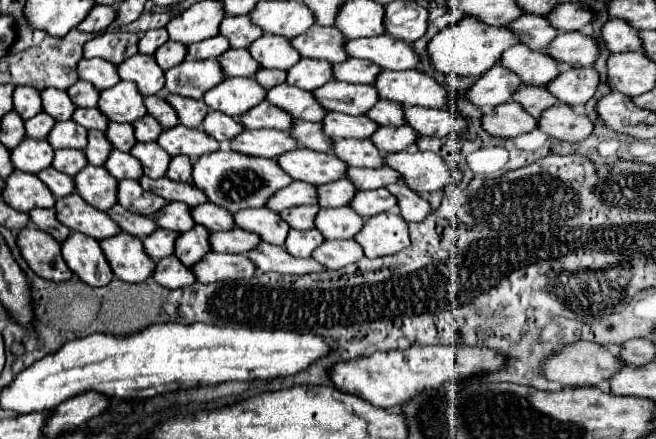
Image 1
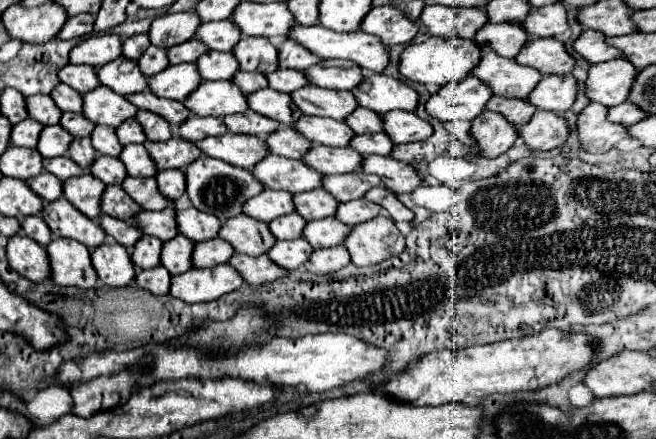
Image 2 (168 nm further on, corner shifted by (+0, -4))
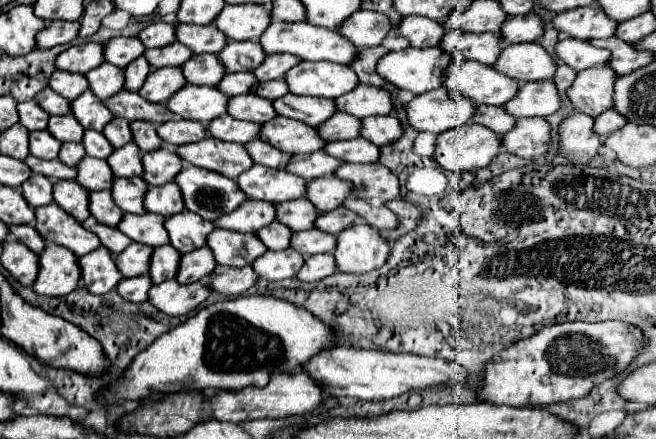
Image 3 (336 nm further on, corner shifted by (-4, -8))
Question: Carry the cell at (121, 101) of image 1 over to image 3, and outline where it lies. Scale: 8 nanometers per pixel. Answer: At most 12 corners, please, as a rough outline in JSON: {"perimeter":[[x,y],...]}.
{"perimeter":[[92,91],[72,101],[84,129],[102,131],[112,111]]}

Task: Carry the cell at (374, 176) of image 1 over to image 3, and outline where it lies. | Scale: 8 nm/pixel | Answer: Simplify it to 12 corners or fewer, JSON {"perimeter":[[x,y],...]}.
{"perimeter":[[338,177],[308,183],[306,197],[322,211],[340,207],[350,185]]}

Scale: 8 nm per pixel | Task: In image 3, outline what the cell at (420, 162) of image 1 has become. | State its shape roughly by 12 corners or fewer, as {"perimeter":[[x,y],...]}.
{"perimeter":[[346,163],[336,177],[354,185],[354,197],[392,201],[400,181],[380,163]]}

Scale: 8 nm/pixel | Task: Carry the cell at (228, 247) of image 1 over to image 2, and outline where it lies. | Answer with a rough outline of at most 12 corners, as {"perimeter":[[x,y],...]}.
{"perimeter":[[200,241],[192,251],[192,267],[226,263],[232,249],[224,241]]}

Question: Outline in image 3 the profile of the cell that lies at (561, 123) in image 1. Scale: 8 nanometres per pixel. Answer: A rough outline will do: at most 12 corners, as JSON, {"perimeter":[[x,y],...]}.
{"perimeter":[[544,117],[518,119],[502,145],[518,157],[542,157],[550,147]]}

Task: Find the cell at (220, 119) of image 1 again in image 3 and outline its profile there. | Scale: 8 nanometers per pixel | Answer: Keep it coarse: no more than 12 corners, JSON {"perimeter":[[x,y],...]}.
{"perimeter":[[172,119],[158,127],[162,141],[180,147],[208,137],[204,123]]}

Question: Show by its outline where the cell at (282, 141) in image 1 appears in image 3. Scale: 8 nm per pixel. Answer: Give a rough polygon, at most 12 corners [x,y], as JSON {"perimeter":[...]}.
{"perimeter":[[214,137],[178,147],[190,165],[236,179],[254,165],[244,145]]}

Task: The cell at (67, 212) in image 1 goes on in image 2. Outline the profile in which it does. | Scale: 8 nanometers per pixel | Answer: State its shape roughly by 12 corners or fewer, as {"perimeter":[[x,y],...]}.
{"perimeter":[[64,197],[42,207],[54,237],[74,239],[88,249],[106,239],[96,221]]}

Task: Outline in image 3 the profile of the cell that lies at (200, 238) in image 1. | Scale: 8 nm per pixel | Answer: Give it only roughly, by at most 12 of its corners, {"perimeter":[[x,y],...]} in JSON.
{"perimeter":[[172,245],[156,247],[150,259],[154,283],[174,279],[180,253]]}

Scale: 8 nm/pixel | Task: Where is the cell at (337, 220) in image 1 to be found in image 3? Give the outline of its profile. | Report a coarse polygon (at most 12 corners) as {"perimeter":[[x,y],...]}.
{"perimeter":[[318,229],[292,235],[292,247],[304,257],[332,253],[336,235]]}

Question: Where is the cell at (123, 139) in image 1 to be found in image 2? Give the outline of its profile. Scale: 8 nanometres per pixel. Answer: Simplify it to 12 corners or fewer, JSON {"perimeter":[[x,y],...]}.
{"perimeter":[[96,125],[90,135],[98,155],[118,157],[116,131]]}

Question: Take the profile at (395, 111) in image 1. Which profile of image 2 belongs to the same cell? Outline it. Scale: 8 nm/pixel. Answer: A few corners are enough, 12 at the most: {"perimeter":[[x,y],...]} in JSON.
{"perimeter":[[364,109],[344,119],[356,135],[380,131],[380,115]]}

